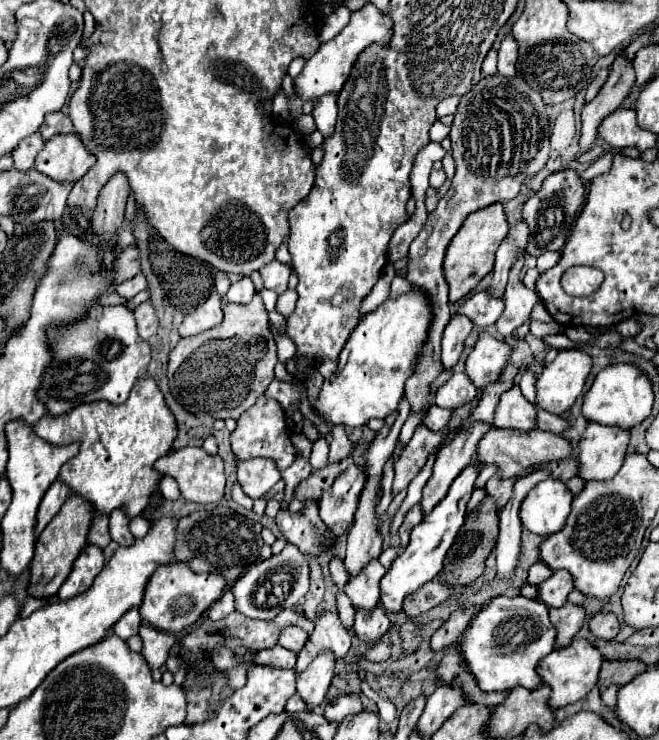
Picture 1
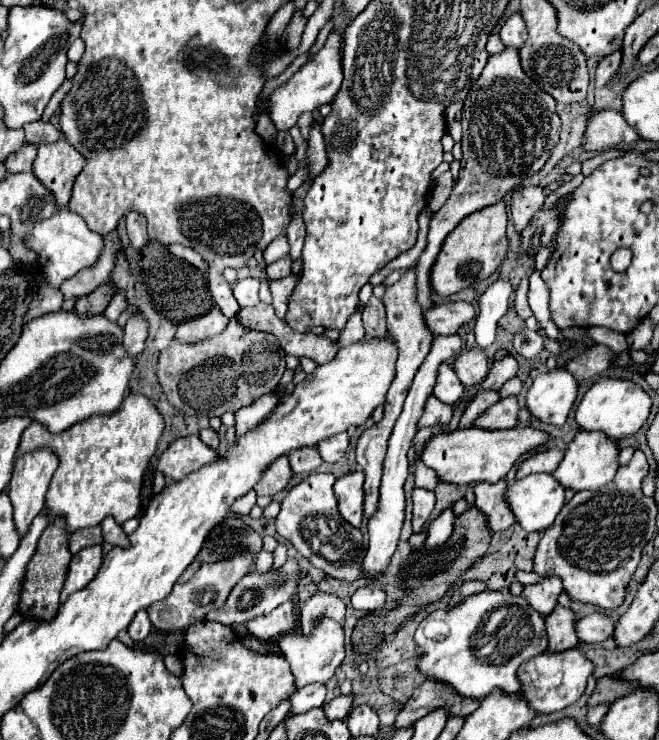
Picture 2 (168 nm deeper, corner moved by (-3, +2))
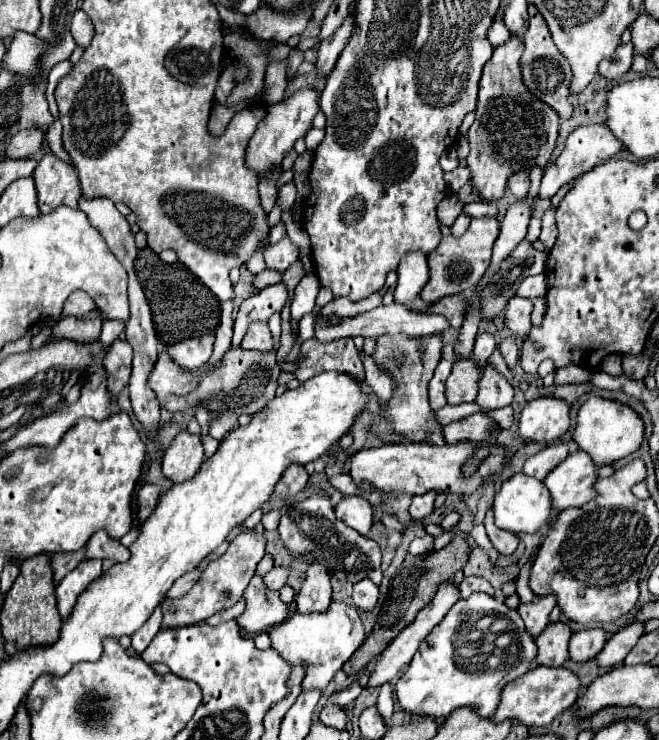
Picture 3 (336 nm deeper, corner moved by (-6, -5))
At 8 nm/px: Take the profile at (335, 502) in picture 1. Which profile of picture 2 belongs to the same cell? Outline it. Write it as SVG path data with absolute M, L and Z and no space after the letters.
M350 472L336 480L334 492L338 498L338 510L346 522L360 528L364 518L364 474Z

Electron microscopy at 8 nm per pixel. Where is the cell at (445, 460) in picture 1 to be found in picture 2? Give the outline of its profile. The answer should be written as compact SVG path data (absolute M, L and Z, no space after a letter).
M480 390L468 404L466 412L460 418L460 428L470 428L472 422L476 420L476 416L480 416L486 408L490 408L492 404L496 404L500 400L498 390Z

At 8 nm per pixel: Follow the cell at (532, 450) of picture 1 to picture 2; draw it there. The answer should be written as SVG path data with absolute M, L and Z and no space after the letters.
M456 428L452 432L440 432L434 434L420 458L422 462L432 468L438 474L440 482L450 482L458 486L472 486L480 482L498 482L504 480L512 464L528 450L544 444L548 440L546 432L534 430L534 428L512 428L512 430L498 430L498 432L486 432L480 428Z

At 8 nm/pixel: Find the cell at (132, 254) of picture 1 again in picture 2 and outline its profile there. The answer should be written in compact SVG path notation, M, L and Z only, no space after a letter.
M110 282L108 284L102 284L90 296L80 298L74 304L72 312L78 314L78 316L82 316L82 318L86 318L86 316L98 316L98 314L102 314L106 310L106 306L112 300L112 296L114 296L114 288L110 288Z

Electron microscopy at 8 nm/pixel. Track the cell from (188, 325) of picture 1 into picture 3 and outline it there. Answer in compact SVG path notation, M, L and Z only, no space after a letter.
M203 335L179 341L167 349L167 353L185 369L193 371L201 365L205 365L213 353L213 341L215 335Z

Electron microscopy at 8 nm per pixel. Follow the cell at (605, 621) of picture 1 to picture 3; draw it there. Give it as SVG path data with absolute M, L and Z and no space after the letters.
M585 629L573 633L569 641L569 655L573 661L589 661L599 655L609 633L605 629Z

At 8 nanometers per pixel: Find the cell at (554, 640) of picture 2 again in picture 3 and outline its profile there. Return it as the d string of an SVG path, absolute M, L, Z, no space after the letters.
M549 623L545 631L537 637L537 663L547 667L559 667L569 659L569 639L573 631L567 623Z

